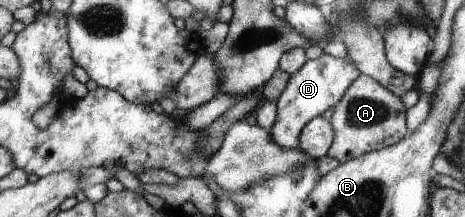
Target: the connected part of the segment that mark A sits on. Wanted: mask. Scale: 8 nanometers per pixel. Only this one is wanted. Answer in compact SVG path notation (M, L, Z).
M359 74L333 106L329 119L334 136L326 156L343 163L367 152L393 145L409 134L405 126L405 107L375 78Z

